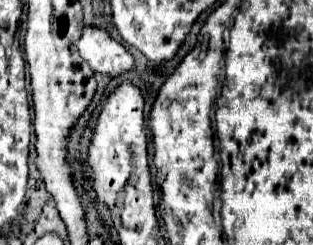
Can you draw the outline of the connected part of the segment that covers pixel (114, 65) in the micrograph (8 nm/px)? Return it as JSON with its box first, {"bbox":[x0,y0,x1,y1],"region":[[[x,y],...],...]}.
{"bbox":[75,24,133,78],"region":[[[83,24],[75,48],[95,72],[109,74],[111,78],[121,76],[123,72],[133,68],[133,56],[121,42],[113,40],[105,28]]]}

